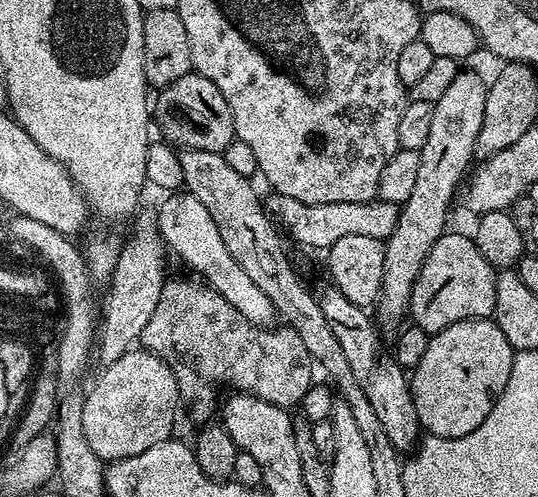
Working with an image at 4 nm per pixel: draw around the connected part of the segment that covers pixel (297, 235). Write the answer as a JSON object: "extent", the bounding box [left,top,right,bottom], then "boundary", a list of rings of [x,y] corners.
{"extent":[272,194,399,251],"boundary":[[[274,194],[272,200],[274,200],[273,217],[281,223],[284,230],[286,225],[285,233],[287,235],[290,233],[296,241],[303,242],[314,250],[325,251],[344,236],[372,236],[385,240],[394,231],[394,225],[398,222],[399,207],[395,203],[381,200],[344,204],[308,204],[307,206],[300,200],[292,200],[292,196],[283,194]]]}

